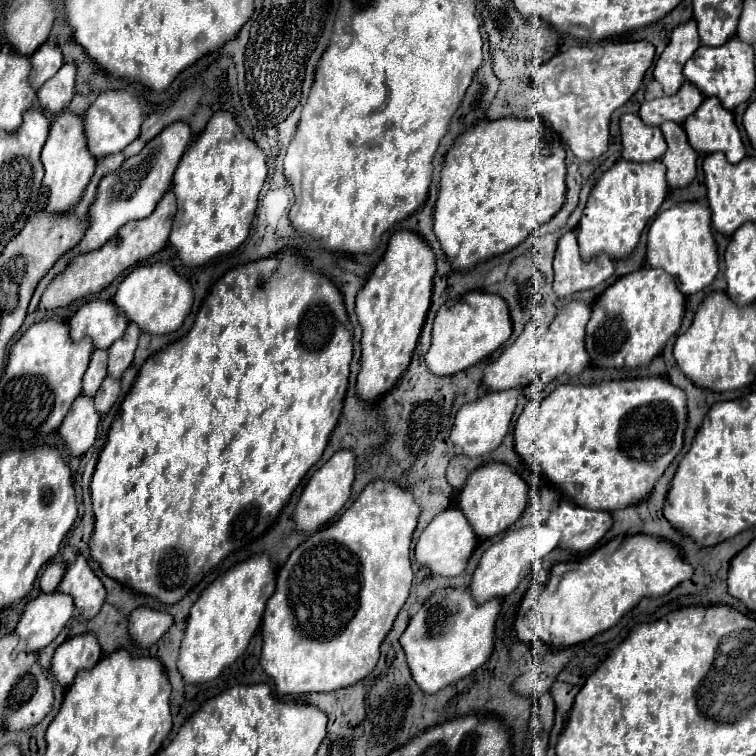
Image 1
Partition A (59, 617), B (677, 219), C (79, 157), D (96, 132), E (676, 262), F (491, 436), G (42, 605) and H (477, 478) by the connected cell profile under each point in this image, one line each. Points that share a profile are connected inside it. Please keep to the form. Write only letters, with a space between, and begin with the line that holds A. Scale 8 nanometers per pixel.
A G
B E
C
D
F
H

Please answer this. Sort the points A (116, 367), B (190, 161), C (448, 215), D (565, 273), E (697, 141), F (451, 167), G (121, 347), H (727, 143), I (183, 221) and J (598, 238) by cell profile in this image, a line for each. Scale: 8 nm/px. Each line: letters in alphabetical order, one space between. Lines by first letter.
A G
B I
C F
D
E H
J

